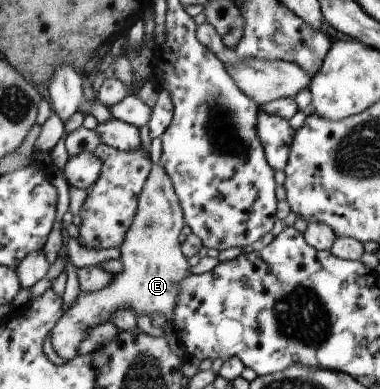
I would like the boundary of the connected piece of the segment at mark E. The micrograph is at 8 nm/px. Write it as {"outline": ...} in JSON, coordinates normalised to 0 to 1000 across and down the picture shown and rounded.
{"outline":[[[424,414],[416,422],[400,422],[400,437],[379,476],[379,488],[368,501],[368,537],[361,545],[350,578],[339,586],[334,609],[318,630],[318,661],[326,686],[324,697],[303,707],[303,717],[276,743],[258,751],[208,753],[197,779],[168,805],[155,830],[137,846],[132,877],[142,902],[168,928],[184,931],[203,918],[208,907],[208,882],[232,861],[224,851],[245,835],[261,835],[289,825],[297,799],[318,789],[345,787],[355,812],[368,805],[389,810],[434,807],[442,815],[445,835],[455,846],[458,810],[474,769],[474,728],[497,707],[497,666],[484,653],[476,599],[487,589],[484,535],[474,519],[474,504],[466,501],[461,473],[434,434]]]}

